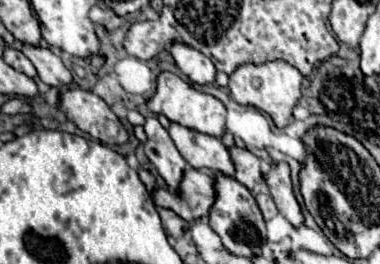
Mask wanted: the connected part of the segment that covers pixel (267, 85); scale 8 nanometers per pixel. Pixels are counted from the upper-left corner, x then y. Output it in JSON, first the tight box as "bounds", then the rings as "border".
{"bounds":[229,60,303,128],"border":[[[283,60],[265,62],[261,66],[243,64],[229,76],[229,90],[237,104],[255,106],[261,112],[267,112],[277,128],[285,128],[293,118],[293,108],[301,100],[303,92],[303,76],[297,68]]]}

